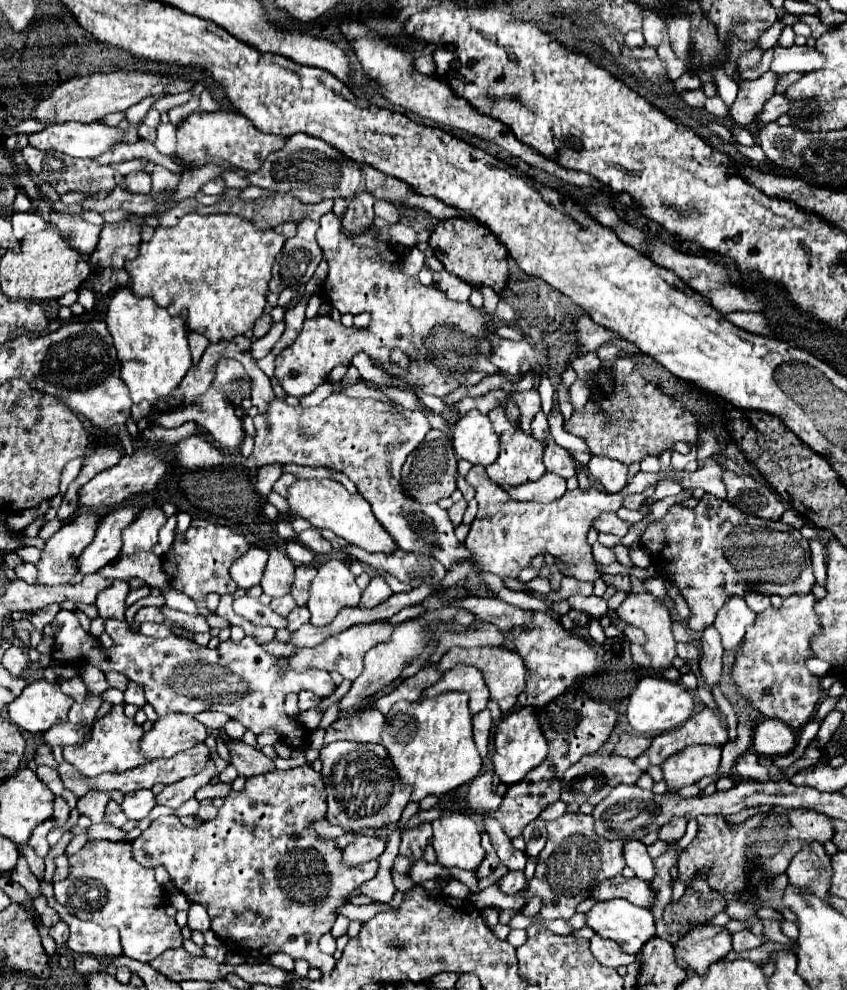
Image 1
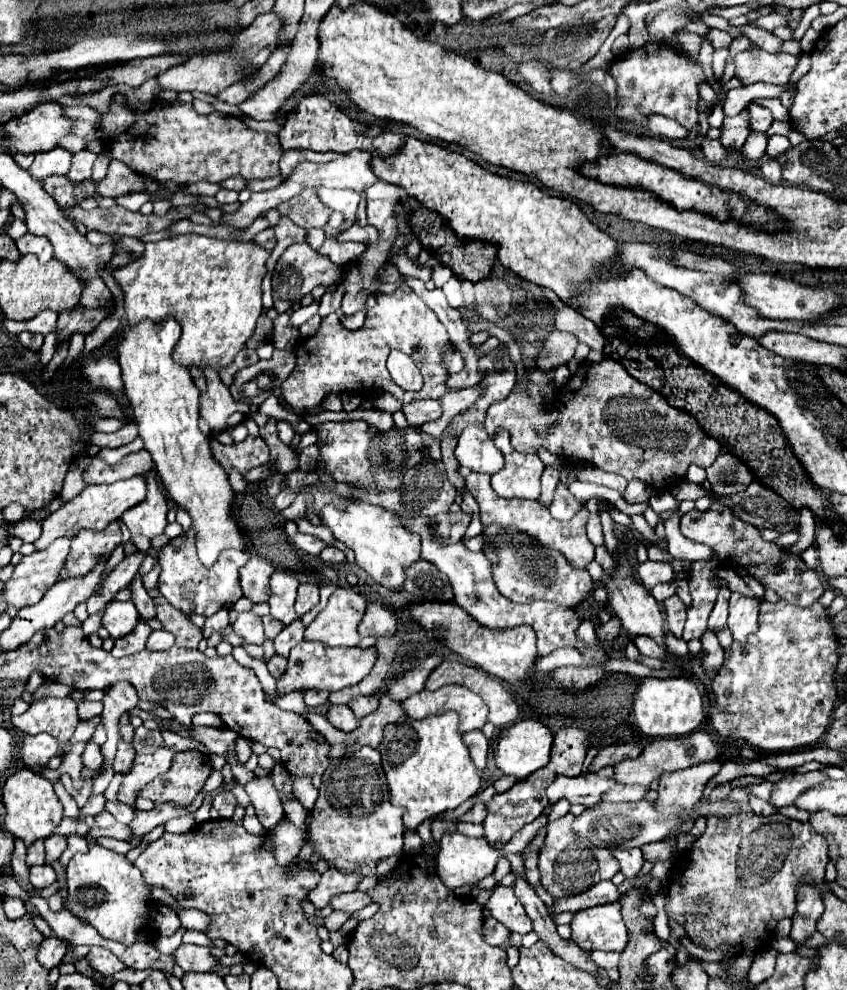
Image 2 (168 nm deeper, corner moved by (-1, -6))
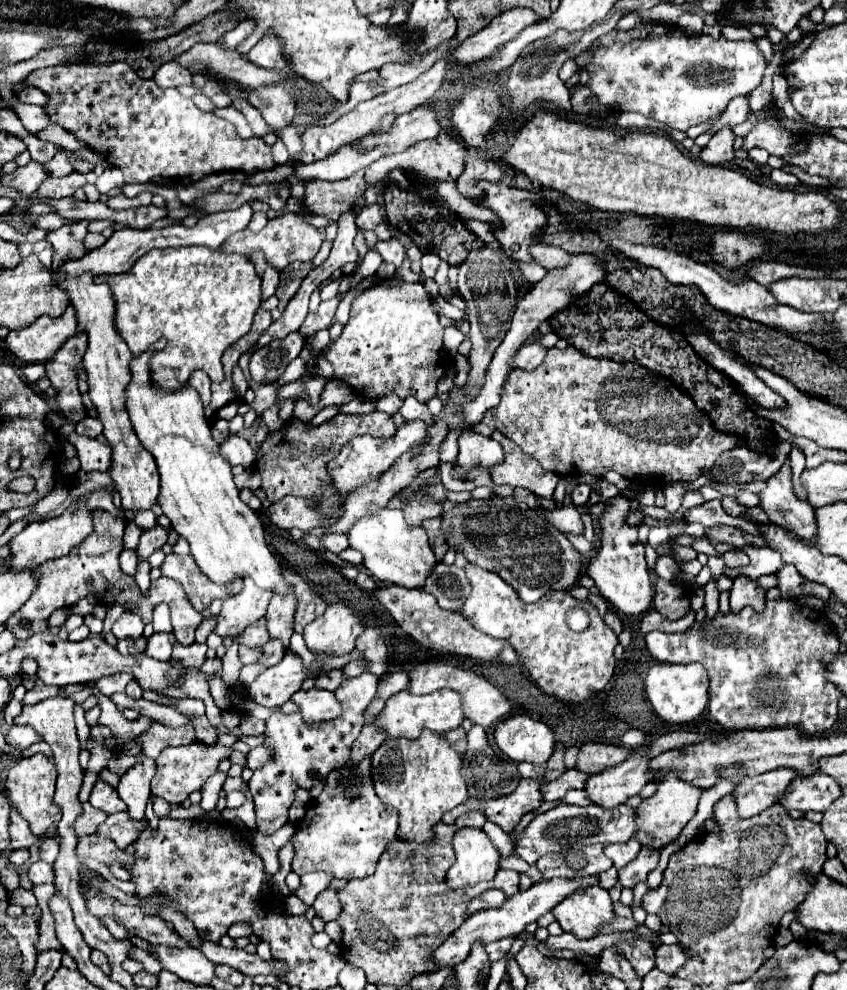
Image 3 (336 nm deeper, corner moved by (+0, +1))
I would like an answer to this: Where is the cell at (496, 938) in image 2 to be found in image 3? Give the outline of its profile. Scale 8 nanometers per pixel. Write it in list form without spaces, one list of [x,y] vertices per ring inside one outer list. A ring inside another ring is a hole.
[[[586,876],[586,878],[552,878],[552,880],[542,880],[532,884],[528,890],[520,890],[514,896],[508,898],[508,902],[502,908],[490,908],[490,910],[480,910],[474,912],[474,916],[468,916],[466,922],[442,944],[442,948],[438,948],[438,964],[442,966],[456,966],[460,962],[464,962],[472,950],[472,944],[480,942],[480,944],[490,944],[496,942],[500,938],[506,936],[516,936],[520,932],[524,932],[524,926],[530,922],[536,922],[540,916],[544,916],[546,912],[554,910],[564,898],[568,898],[570,894],[574,894],[576,890],[586,890],[590,886],[596,886],[600,880],[598,876]]]

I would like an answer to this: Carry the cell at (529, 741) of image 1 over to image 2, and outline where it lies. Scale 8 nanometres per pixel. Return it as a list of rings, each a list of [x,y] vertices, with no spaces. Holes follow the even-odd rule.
[[[533,719],[513,723],[499,733],[495,763],[505,775],[525,779],[549,763],[553,745],[551,731]]]

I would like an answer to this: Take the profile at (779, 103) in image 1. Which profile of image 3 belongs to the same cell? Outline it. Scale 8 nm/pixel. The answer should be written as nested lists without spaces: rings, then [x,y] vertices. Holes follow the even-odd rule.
[[[736,96],[736,98],[728,104],[726,112],[724,112],[724,114],[718,118],[718,122],[712,126],[712,132],[718,132],[718,128],[722,128],[722,124],[730,124],[730,126],[740,124],[740,122],[744,122],[744,120],[748,118],[748,114],[750,114],[750,102],[748,102],[748,98],[746,98],[746,96]]]

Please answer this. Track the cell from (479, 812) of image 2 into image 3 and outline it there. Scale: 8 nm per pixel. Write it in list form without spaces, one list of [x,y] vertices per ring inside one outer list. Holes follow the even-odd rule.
[[[466,812],[462,814],[458,820],[456,820],[456,826],[462,828],[462,826],[474,826],[474,828],[482,828],[486,822],[486,816],[482,812]]]

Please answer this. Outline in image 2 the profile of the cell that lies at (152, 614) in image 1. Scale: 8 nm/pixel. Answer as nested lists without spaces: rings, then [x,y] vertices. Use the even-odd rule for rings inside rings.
[[[139,621],[139,625],[135,627],[133,633],[125,635],[123,639],[115,639],[115,647],[113,647],[111,655],[113,657],[125,657],[125,655],[133,655],[137,651],[143,651],[149,633],[151,633],[151,627],[143,621]]]

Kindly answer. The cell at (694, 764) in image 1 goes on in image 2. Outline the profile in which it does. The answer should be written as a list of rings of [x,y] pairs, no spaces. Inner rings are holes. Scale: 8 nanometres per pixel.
[[[709,761],[663,775],[659,779],[659,797],[655,801],[655,807],[659,807],[663,815],[675,815],[675,811],[691,809],[701,799],[705,785],[719,773],[719,769],[719,761]]]

